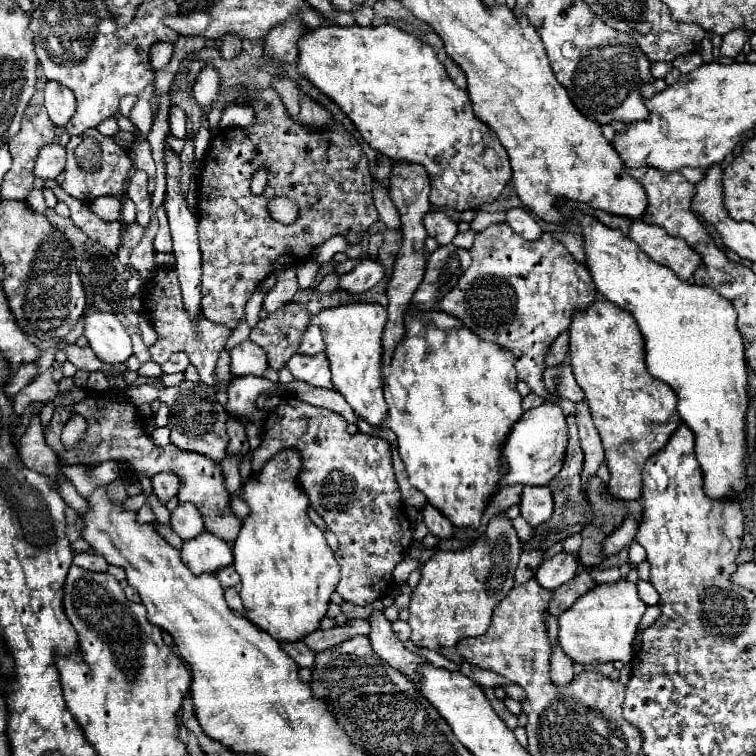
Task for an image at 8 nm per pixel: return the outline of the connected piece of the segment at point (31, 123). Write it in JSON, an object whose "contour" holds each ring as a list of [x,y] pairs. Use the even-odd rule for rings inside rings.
{"contour":[[[29,106],[23,114],[19,134],[9,142],[13,164],[11,164],[9,172],[5,174],[5,178],[3,178],[1,198],[9,198],[9,200],[25,200],[27,198],[27,194],[33,190],[33,180],[35,180],[33,166],[35,166],[37,154],[39,154],[41,146],[47,146],[53,140],[55,140],[55,126],[49,122],[49,116],[45,114],[45,108],[43,106]]]}

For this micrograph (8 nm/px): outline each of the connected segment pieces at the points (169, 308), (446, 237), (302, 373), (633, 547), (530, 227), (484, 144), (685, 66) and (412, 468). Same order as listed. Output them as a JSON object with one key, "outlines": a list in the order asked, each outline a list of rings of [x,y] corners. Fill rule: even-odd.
{"outlines":[[[[157,268],[153,272],[153,280],[149,282],[147,298],[149,298],[149,304],[151,304],[149,320],[153,322],[153,328],[159,334],[159,340],[149,348],[151,350],[151,360],[157,362],[157,364],[163,364],[163,362],[169,360],[171,354],[185,352],[189,356],[191,364],[197,368],[197,372],[201,376],[201,382],[205,382],[205,384],[209,384],[209,386],[215,388],[219,384],[219,380],[215,376],[217,358],[219,358],[219,352],[223,350],[227,338],[231,336],[231,330],[227,330],[225,326],[213,324],[207,318],[203,318],[197,324],[193,324],[189,320],[189,314],[183,308],[177,272],[173,268]]],[[[435,212],[435,216],[425,216],[423,224],[429,236],[433,236],[441,246],[451,244],[451,240],[457,234],[457,222],[451,220],[445,212]]],[[[295,354],[287,368],[297,380],[303,380],[311,386],[317,388],[331,388],[331,378],[329,378],[329,362],[325,354],[315,354],[315,356],[305,356],[305,354]]],[[[633,542],[630,545],[628,557],[630,564],[638,565],[646,560],[646,551],[639,543]]],[[[513,208],[507,212],[507,224],[517,232],[521,234],[525,240],[529,242],[535,242],[537,238],[541,238],[543,230],[539,228],[539,224],[531,218],[529,212],[521,210],[521,208]]],[[[321,26],[321,28],[315,28],[315,30],[309,30],[301,40],[299,40],[299,66],[297,66],[299,74],[309,78],[321,92],[325,92],[357,126],[357,130],[361,132],[361,136],[365,138],[365,142],[385,154],[387,158],[391,160],[405,160],[405,162],[413,162],[413,164],[421,164],[429,178],[431,178],[431,194],[429,194],[429,200],[433,206],[437,208],[451,208],[451,210],[459,210],[459,212],[465,212],[465,210],[475,210],[477,206],[481,204],[489,204],[489,202],[495,202],[501,194],[501,190],[509,184],[511,180],[511,166],[509,166],[509,158],[507,158],[507,152],[503,150],[501,142],[497,140],[497,134],[493,134],[493,130],[489,126],[485,126],[485,122],[481,122],[475,114],[473,114],[473,106],[471,106],[471,100],[469,100],[469,92],[467,90],[461,90],[453,84],[453,80],[447,76],[445,72],[445,66],[437,60],[437,54],[435,50],[421,42],[419,38],[395,28],[395,26],[369,26],[369,28],[361,28],[361,26]]],[[[697,52],[685,54],[685,56],[675,58],[671,64],[673,64],[673,68],[677,68],[681,74],[689,74],[691,70],[695,70],[695,68],[701,66],[701,56],[699,56]]],[[[411,306],[407,310],[407,314],[405,314],[405,328],[407,328],[405,338],[397,346],[397,350],[393,354],[393,360],[391,360],[391,374],[383,378],[385,400],[387,400],[387,406],[389,406],[389,418],[387,418],[385,424],[397,436],[397,444],[399,444],[397,450],[399,450],[399,456],[401,456],[401,460],[405,464],[409,482],[417,490],[421,490],[427,496],[429,504],[435,506],[437,510],[441,510],[441,514],[445,514],[445,518],[449,518],[449,522],[455,528],[473,528],[473,530],[477,530],[479,528],[479,522],[481,522],[481,516],[483,516],[489,500],[499,490],[499,480],[507,472],[507,464],[505,464],[505,458],[501,454],[503,444],[505,444],[505,438],[509,436],[511,428],[519,422],[519,418],[523,414],[523,408],[521,408],[523,396],[515,388],[518,378],[515,366],[513,366],[514,358],[507,354],[507,350],[501,350],[499,346],[493,346],[493,342],[485,342],[483,338],[479,338],[469,328],[465,328],[465,324],[461,324],[461,320],[457,320],[457,318],[445,314],[445,312],[431,312],[431,314],[413,312],[413,306]]]]}

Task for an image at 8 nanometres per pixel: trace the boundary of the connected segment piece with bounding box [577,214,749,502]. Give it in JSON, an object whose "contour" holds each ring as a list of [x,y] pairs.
{"contour":[[[577,216],[583,226],[587,268],[593,276],[597,292],[619,308],[627,310],[639,324],[645,338],[647,370],[653,378],[669,384],[677,398],[677,410],[683,422],[695,434],[695,456],[703,470],[705,494],[713,500],[733,498],[741,502],[747,494],[747,432],[745,414],[749,406],[749,386],[747,386],[747,364],[745,364],[745,344],[741,342],[741,332],[737,330],[737,312],[729,306],[729,300],[721,298],[715,290],[707,286],[697,286],[679,280],[673,270],[653,262],[631,238],[621,230],[611,230],[597,222],[593,216]]]}

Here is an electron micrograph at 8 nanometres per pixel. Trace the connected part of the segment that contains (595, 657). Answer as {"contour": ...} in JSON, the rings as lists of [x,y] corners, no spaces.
{"contour":[[[621,578],[613,584],[597,584],[559,616],[559,646],[573,662],[585,666],[615,660],[629,664],[635,654],[633,640],[645,608],[637,594],[637,584],[629,578]]]}

